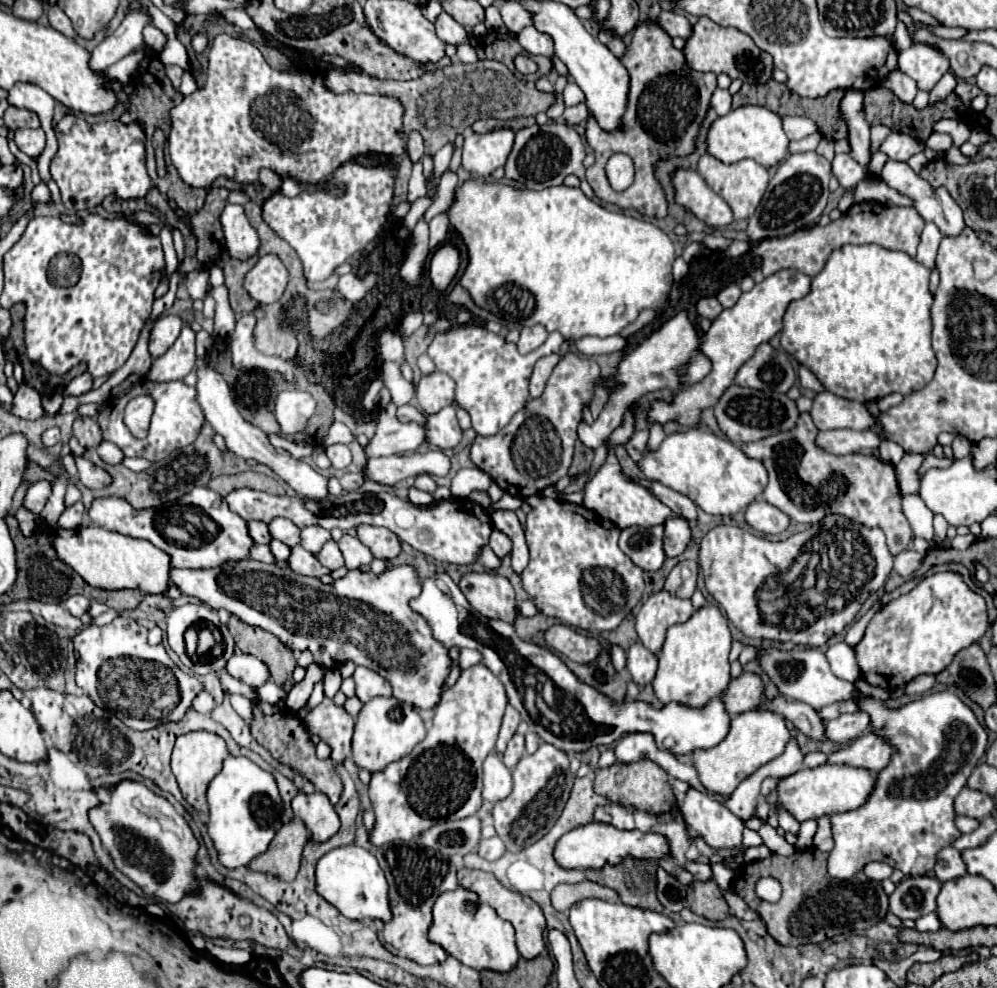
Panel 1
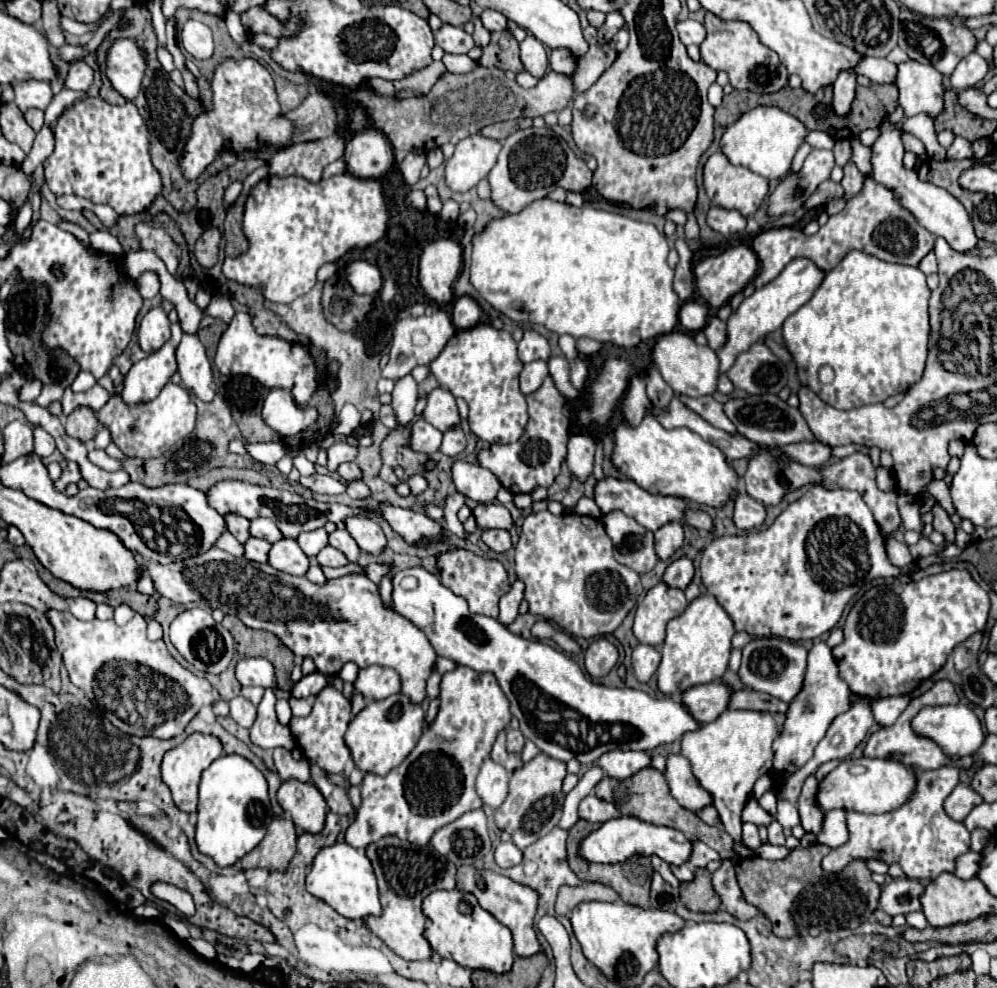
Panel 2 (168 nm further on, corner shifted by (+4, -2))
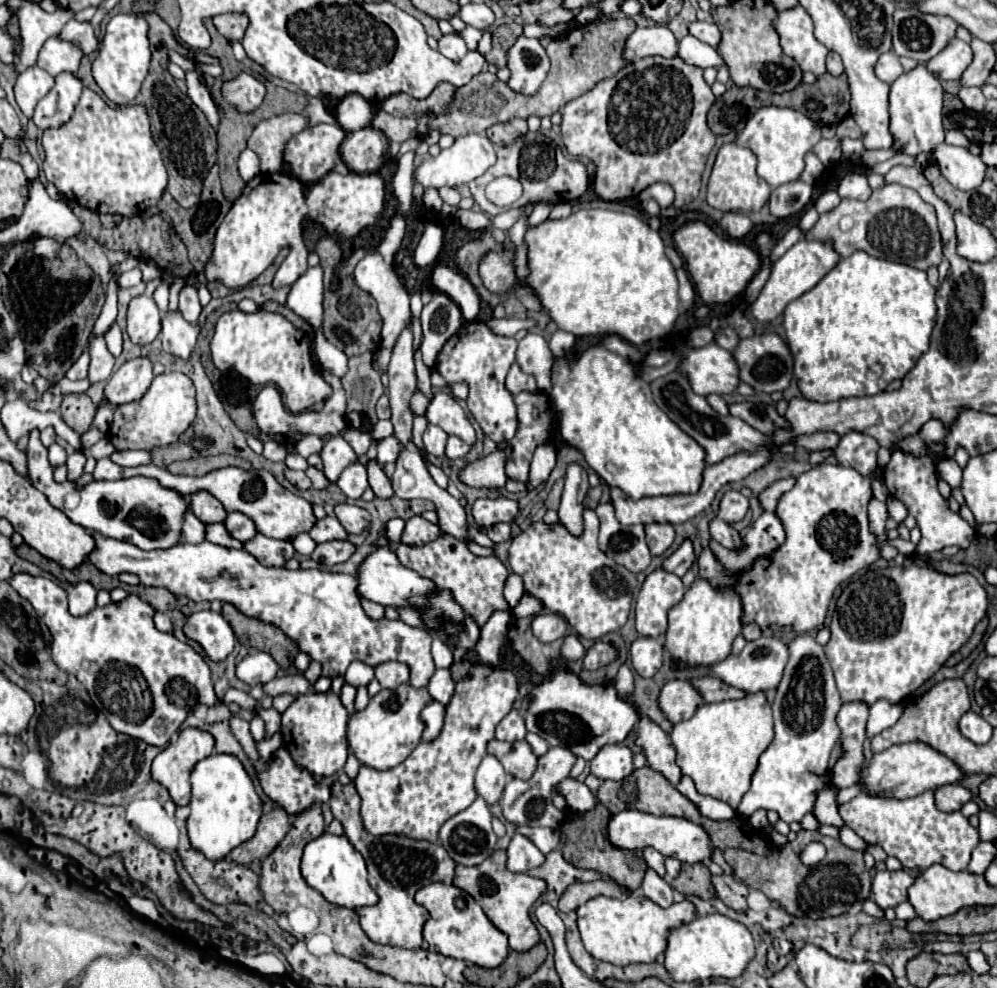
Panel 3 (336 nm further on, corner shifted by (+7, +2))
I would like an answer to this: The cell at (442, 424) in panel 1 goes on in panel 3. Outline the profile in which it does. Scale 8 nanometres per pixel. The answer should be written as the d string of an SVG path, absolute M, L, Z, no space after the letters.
M458 436L448 438L448 444L446 444L446 456L448 458L462 458L468 454L468 450L470 450L470 446L464 440L460 440Z

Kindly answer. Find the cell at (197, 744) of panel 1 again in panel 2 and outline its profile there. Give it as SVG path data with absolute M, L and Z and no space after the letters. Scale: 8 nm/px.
M191 734L187 736L179 746L171 748L165 758L163 758L163 764L161 764L161 772L163 772L163 782L169 786L171 794L173 794L173 800L177 804L179 810L183 812L197 812L197 786L199 786L199 780L201 780L201 772L205 768L209 768L209 764L213 760L217 760L219 756L223 756L223 746L219 742L219 738L215 736L207 736L207 734Z

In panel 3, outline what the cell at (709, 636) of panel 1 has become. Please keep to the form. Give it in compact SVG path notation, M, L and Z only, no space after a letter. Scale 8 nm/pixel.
M696 578L694 584L686 590L684 598L668 612L668 632L666 632L666 648L672 652L672 658L678 662L684 662L688 666L708 666L722 662L724 658L730 656L732 642L734 638L742 632L742 602L740 596L736 594L734 588L714 588L708 580Z

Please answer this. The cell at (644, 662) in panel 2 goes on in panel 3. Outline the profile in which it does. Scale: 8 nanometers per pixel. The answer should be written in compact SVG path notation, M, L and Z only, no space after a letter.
M640 636L638 640L632 642L630 648L630 658L632 658L632 666L634 670L644 676L644 678L652 678L658 668L662 666L664 660L664 646L654 640L654 638L644 638Z

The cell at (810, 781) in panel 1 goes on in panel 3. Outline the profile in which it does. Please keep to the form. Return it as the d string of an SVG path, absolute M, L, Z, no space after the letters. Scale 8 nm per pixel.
M924 742L896 744L890 750L874 754L874 758L862 770L862 774L864 774L862 784L870 794L892 796L892 798L918 796L926 790L936 790L946 784L956 784L966 776L954 760L950 760L946 754L934 750L932 746L928 746Z

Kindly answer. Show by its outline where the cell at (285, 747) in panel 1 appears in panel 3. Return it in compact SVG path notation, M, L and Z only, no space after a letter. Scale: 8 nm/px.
M332 784L332 798L330 808L336 820L344 826L344 834L350 840L350 844L364 856L368 866L368 882L372 884L372 890L378 894L376 906L364 906L358 908L360 926L370 936L370 940L378 944L388 946L402 946L402 948L420 948L424 946L422 940L422 926L430 918L428 910L424 906L418 906L414 902L414 894L418 888L432 884L432 882L444 882L452 884L454 878L454 860L450 854L440 846L432 842L422 840L408 840L404 836L372 836L364 830L360 820L360 796L354 790L354 784Z

